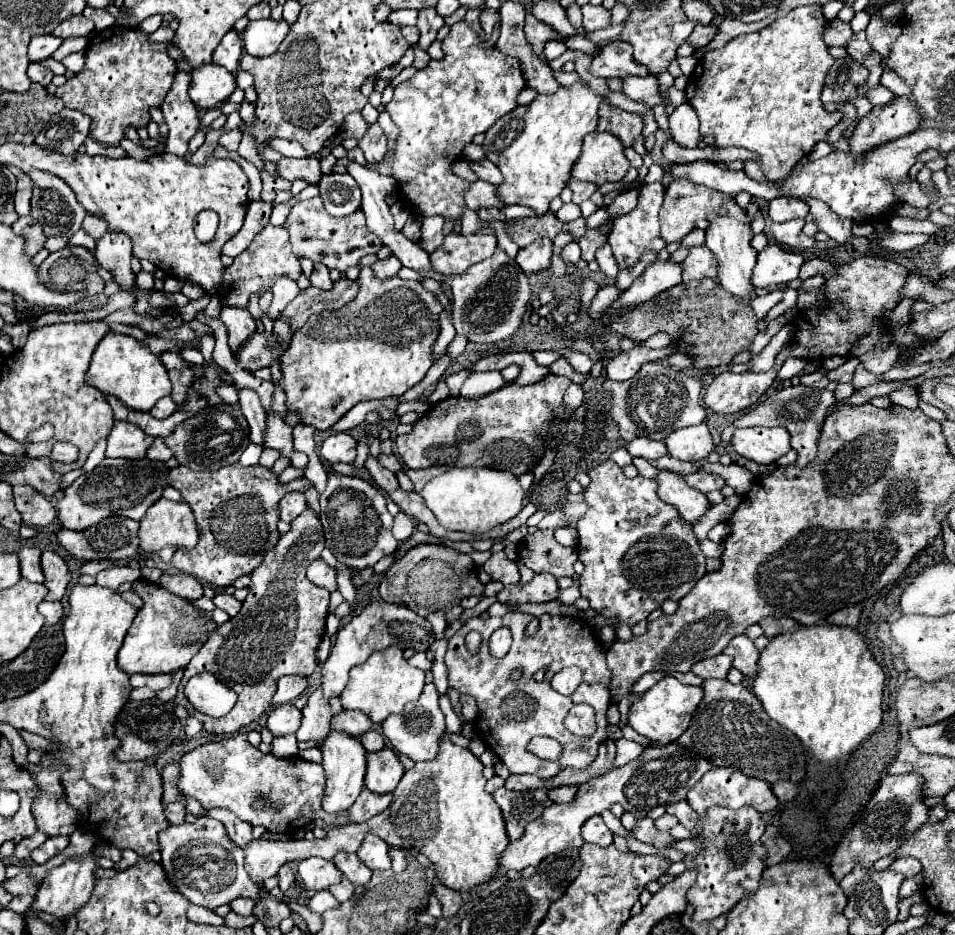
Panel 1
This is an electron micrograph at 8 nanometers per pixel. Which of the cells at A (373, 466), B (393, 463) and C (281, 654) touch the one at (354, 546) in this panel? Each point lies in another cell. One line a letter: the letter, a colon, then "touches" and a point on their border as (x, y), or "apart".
A: touches (378, 486)
B: apart
C: touches (323, 531)

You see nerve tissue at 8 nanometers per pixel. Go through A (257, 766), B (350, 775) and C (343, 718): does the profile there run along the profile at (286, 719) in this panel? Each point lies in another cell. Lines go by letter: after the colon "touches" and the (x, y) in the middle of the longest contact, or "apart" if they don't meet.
A: apart
B: apart
C: apart

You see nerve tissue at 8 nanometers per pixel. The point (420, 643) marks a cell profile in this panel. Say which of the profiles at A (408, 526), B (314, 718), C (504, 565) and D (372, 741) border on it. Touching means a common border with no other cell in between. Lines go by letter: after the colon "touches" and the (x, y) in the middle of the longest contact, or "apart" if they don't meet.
A: apart
B: touches (325, 695)
C: apart
D: apart

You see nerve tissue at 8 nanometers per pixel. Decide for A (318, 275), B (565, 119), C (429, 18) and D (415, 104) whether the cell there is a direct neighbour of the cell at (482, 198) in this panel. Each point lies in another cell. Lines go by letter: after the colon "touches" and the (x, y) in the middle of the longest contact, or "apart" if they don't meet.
A: apart
B: touches (498, 197)
C: apart
D: touches (464, 192)

